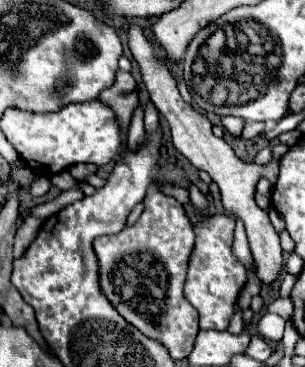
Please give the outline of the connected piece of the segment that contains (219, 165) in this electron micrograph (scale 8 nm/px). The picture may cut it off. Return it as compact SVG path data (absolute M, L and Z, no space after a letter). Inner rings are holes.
M130 26L130 30L128 30L128 42L130 42L130 50L132 50L134 58L140 64L142 78L144 78L144 84L146 84L146 88L150 92L150 98L152 98L154 106L160 110L160 114L170 124L172 142L174 142L176 150L180 150L196 168L206 170L210 174L210 178L218 184L220 194L222 194L224 210L230 216L240 218L244 222L244 226L246 226L250 250L252 250L252 256L254 256L254 262L256 262L256 276L262 282L272 284L278 278L278 272L282 270L282 264L284 264L284 260L282 260L282 248L280 248L278 232L274 230L274 226L272 226L272 222L268 218L268 212L264 212L262 208L258 208L258 204L254 200L254 194L256 194L256 182L260 178L268 178L266 172L270 172L270 182L276 182L276 176L278 176L278 160L280 160L282 154L286 154L288 146L284 146L284 144L274 146L272 148L274 160L268 166L258 166L254 162L252 164L242 162L234 154L234 150L222 138L216 138L212 134L210 120L182 100L182 96L178 92L178 86L176 86L176 80L172 78L172 74L168 72L168 68L162 66L162 62L156 58L154 48L150 46L150 42L146 42L146 38L144 38L144 34L142 34L142 30L138 26Z

